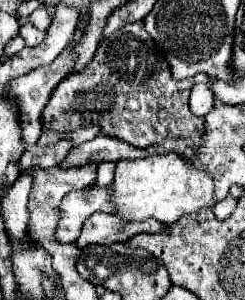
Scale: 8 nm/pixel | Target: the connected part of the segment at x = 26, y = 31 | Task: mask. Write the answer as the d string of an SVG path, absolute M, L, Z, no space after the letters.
M22 26L22 28L20 28L20 36L24 38L26 46L38 46L38 44L46 38L46 32L34 30L32 26Z

